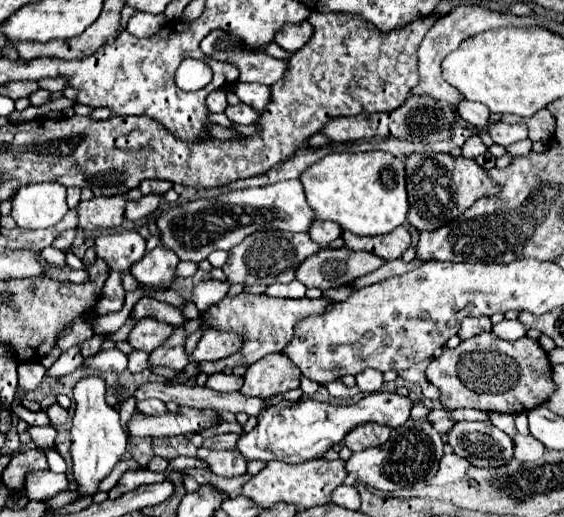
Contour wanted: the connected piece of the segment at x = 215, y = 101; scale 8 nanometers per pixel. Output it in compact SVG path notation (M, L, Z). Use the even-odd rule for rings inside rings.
M213 90L207 100L205 100L209 112L223 112L223 108L227 108L227 100L225 100L225 90Z

